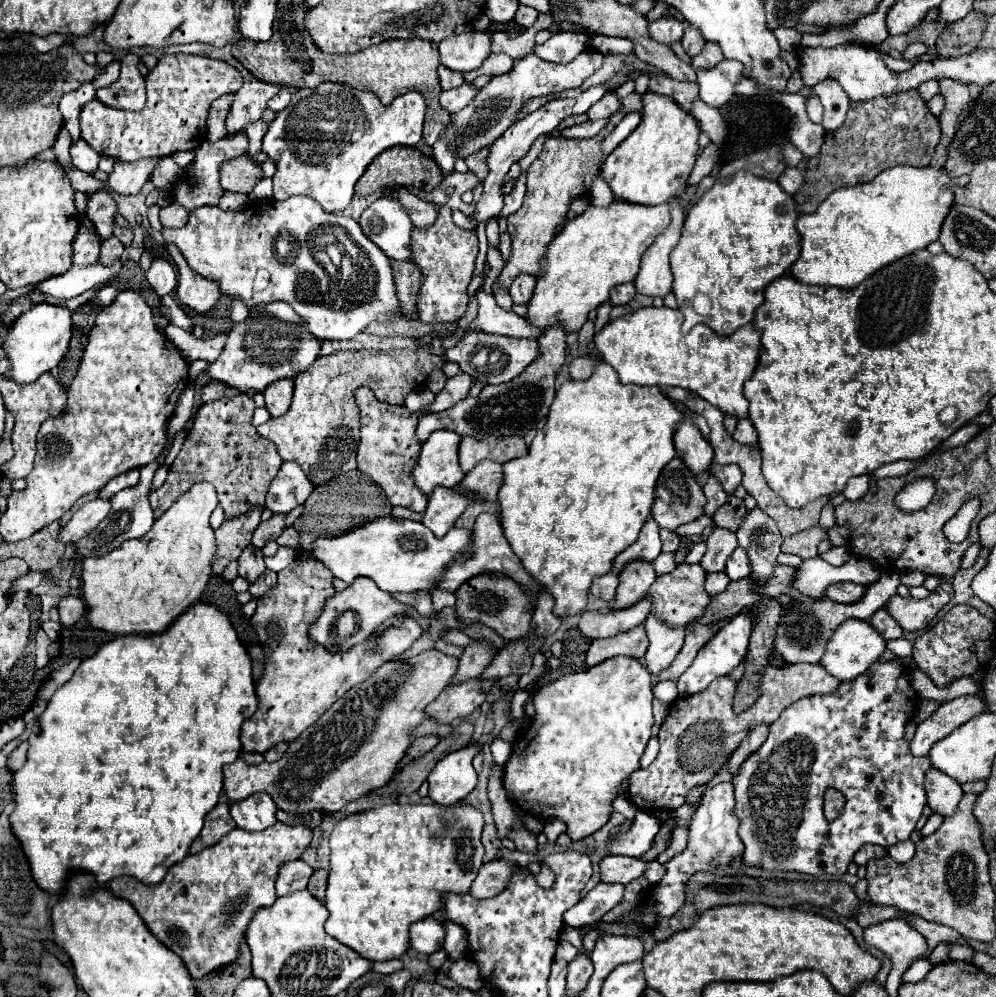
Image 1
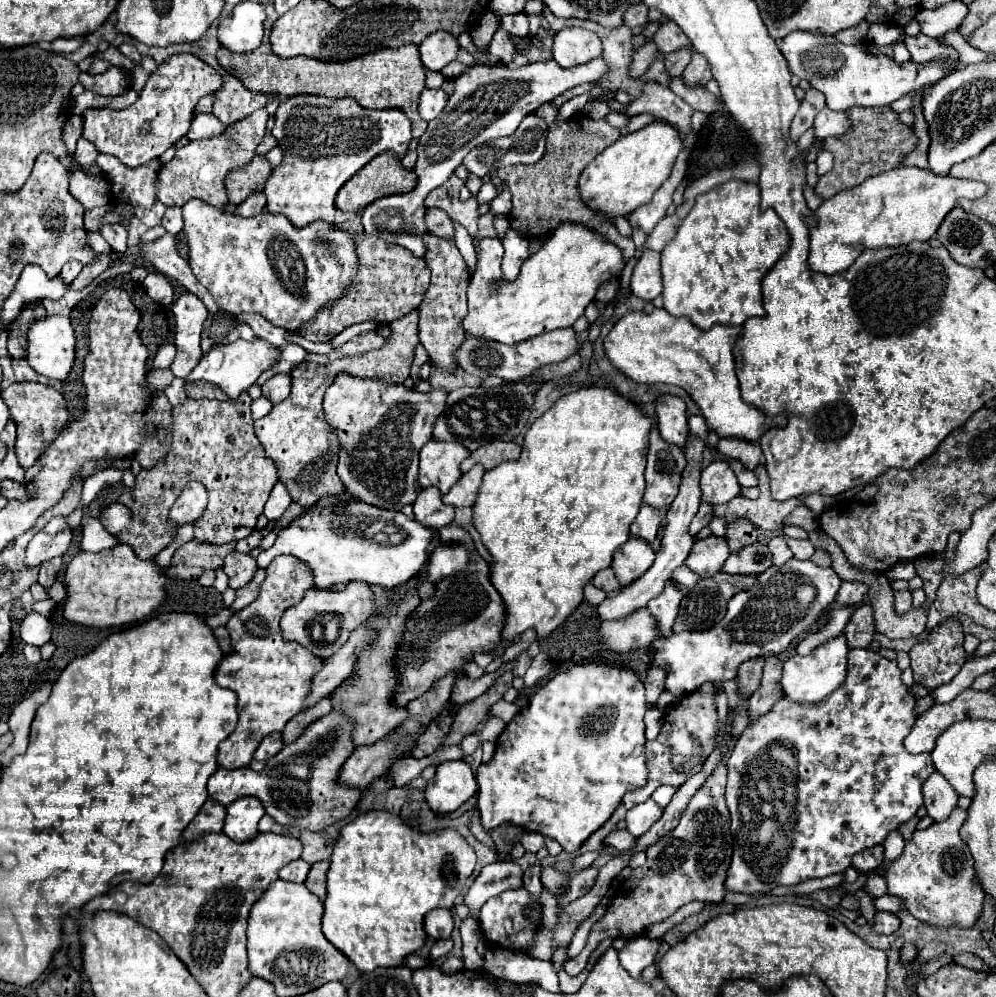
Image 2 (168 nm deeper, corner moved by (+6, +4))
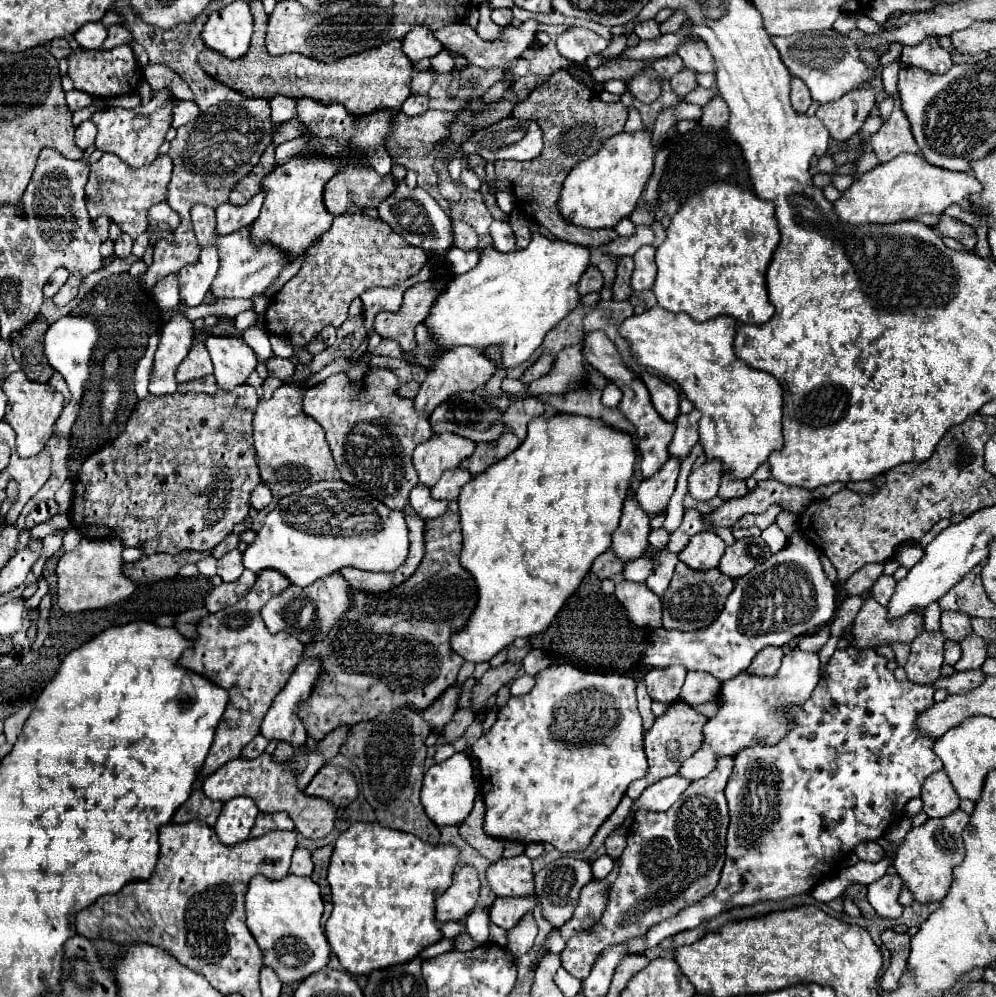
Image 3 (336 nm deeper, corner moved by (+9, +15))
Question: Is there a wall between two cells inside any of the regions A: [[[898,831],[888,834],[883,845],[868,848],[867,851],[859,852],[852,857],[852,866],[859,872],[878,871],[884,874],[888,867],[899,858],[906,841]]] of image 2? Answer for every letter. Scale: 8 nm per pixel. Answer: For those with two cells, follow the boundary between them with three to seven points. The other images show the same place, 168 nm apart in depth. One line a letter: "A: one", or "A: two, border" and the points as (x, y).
A: two, border (883, 845), (883, 860), (878, 866), (878, 870)

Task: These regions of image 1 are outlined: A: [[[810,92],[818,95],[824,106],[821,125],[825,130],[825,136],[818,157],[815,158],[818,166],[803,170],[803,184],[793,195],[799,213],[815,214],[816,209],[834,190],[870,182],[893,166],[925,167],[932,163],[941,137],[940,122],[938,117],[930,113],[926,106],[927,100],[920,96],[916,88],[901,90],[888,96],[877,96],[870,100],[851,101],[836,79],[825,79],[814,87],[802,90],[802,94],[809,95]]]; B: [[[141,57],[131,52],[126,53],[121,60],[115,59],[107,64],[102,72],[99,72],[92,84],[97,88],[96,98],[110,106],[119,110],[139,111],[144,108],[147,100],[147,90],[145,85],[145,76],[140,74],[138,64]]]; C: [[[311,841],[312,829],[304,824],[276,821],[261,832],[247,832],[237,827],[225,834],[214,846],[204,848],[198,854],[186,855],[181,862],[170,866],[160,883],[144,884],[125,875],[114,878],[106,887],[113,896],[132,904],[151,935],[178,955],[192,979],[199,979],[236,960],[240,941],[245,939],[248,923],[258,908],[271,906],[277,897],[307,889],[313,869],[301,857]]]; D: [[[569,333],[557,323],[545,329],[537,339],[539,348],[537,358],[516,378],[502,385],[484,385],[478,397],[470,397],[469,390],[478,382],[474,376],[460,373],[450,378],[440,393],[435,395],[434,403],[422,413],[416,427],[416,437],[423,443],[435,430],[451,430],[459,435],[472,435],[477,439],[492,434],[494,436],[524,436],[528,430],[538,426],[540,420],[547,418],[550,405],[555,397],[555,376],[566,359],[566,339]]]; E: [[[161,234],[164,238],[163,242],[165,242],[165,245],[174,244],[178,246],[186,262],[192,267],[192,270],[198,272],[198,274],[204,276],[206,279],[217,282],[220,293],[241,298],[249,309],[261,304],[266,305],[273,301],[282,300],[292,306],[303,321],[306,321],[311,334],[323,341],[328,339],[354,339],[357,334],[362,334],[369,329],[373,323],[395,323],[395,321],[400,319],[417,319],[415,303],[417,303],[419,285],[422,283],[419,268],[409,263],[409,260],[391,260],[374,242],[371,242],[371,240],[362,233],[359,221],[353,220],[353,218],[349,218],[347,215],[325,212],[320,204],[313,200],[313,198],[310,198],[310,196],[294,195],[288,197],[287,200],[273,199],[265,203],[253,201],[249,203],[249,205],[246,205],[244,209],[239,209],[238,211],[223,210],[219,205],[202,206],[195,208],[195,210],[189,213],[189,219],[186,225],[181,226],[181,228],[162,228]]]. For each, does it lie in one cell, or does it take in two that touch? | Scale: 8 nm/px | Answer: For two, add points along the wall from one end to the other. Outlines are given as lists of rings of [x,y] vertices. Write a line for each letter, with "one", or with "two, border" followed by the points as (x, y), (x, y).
A: two, border (851, 101), (841, 125), (825, 133)
B: two, border (120, 60), (120, 71), (117, 78), (97, 89)
C: two, border (300, 859), (289, 859), (278, 869), (274, 883), (274, 891), (277, 896)
D: two, border (468, 395), (448, 409), (424, 413)
E: two, border (391, 260), (397, 300), (401, 309), (409, 317)

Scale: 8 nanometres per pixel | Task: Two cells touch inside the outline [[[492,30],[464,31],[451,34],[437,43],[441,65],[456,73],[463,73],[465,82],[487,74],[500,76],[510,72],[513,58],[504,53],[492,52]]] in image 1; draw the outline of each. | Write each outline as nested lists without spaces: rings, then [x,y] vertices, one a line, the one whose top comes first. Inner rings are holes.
[[[492,30],[464,31],[461,34],[451,34],[437,43],[441,65],[456,73],[477,70],[488,56],[492,55]]]
[[[493,53],[486,58],[486,61],[483,62],[480,68],[465,72],[463,76],[465,82],[472,82],[478,76],[482,76],[482,74],[487,74],[492,77],[507,74],[513,66],[515,65],[511,56],[507,56],[504,53]]]

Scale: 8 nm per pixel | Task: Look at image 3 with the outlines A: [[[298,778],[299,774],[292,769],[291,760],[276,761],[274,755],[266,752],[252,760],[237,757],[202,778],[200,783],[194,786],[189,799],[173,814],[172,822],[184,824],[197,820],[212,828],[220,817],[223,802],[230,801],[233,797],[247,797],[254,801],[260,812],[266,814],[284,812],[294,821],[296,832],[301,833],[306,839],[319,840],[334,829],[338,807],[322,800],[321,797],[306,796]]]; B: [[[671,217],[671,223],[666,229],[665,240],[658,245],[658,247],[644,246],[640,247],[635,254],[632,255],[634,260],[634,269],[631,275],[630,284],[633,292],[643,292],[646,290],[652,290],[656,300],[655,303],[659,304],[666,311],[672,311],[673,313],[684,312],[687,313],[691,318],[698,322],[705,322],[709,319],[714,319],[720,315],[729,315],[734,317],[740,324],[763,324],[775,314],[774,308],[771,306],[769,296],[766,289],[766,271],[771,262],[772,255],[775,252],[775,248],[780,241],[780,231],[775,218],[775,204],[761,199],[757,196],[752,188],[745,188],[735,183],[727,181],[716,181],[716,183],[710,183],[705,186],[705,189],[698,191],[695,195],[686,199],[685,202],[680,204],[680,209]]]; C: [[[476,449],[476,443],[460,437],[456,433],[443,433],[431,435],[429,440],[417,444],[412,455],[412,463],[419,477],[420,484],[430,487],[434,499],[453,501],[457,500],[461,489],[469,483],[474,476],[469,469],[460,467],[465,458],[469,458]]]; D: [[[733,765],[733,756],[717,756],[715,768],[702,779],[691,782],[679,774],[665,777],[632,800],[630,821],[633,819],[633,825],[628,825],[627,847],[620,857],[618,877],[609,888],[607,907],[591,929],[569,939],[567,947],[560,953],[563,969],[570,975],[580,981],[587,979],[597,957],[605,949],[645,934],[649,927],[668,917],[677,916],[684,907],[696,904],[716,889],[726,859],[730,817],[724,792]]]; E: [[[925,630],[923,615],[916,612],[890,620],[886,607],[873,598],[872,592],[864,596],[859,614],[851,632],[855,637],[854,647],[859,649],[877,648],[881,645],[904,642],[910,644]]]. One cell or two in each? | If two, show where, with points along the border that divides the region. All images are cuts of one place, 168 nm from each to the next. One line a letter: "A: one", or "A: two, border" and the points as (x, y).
A: two, border (200, 782), (202, 790), (207, 796), (222, 802)
B: two, border (656, 248), (654, 255), (656, 272), (652, 289)
C: two, border (459, 466), (446, 470), (436, 483), (430, 487)
D: two, border (691, 782), (667, 809), (658, 811), (638, 809), (632, 815)
E: one

